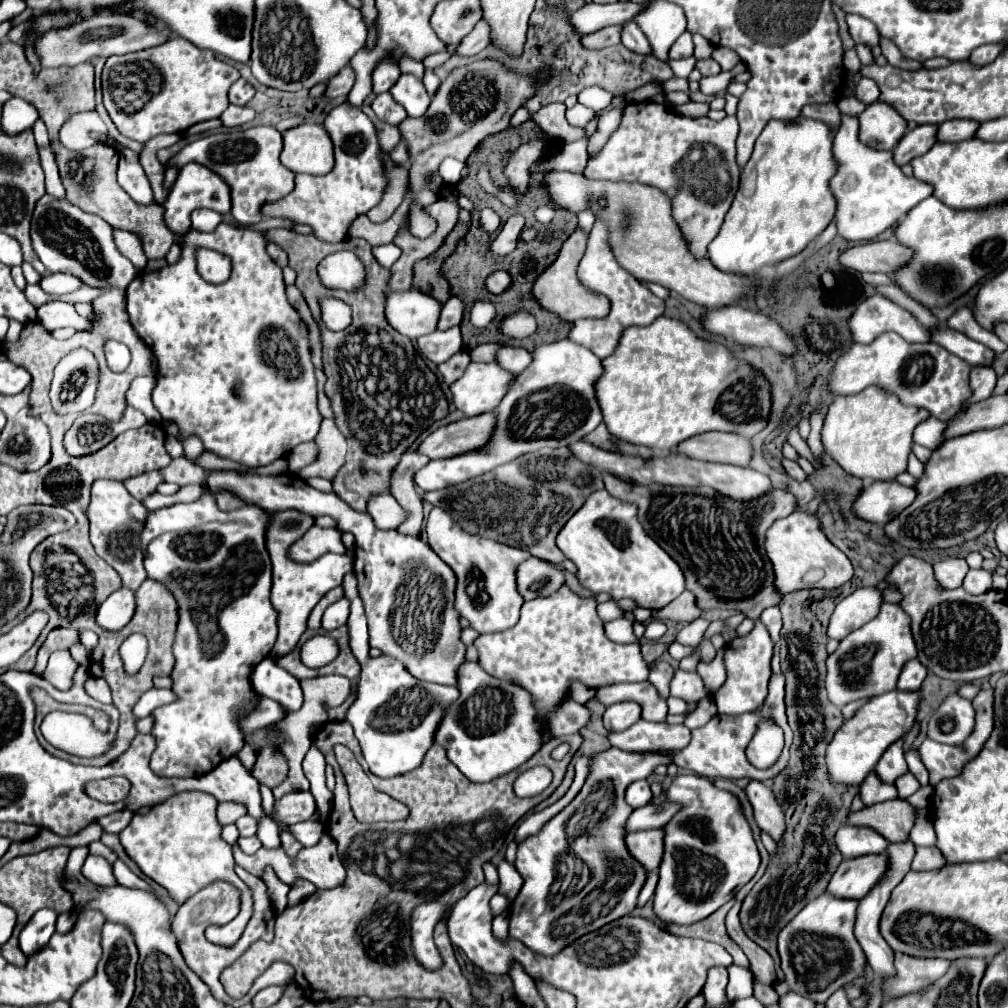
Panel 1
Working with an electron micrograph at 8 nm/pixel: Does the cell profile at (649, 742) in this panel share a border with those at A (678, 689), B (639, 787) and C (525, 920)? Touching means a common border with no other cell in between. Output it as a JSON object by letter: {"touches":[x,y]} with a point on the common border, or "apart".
{"A":"apart","B":"apart","C":{"touches":[642,751]}}

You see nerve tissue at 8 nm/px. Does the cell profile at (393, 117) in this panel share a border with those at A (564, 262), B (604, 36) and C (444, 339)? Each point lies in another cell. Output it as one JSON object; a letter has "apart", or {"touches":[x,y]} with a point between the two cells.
{"A":"apart","B":"apart","C":"apart"}

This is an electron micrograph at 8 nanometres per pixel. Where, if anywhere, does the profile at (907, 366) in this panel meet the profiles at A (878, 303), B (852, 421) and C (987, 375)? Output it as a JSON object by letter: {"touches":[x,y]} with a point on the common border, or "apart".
{"A":{"touches":[891,331]},"B":{"touches":[898,399]},"C":{"touches":[969,385]}}

